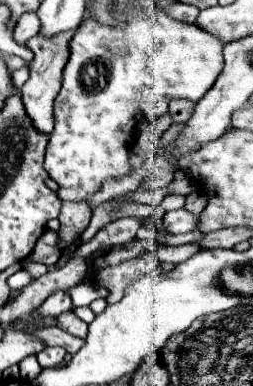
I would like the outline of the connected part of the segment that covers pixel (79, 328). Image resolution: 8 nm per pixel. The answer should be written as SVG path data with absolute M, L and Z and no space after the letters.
M71 311L59 315L59 325L63 327L63 331L67 331L67 333L71 333L71 335L76 335L82 339L86 339L87 337L88 324L83 323L81 319L77 319Z

